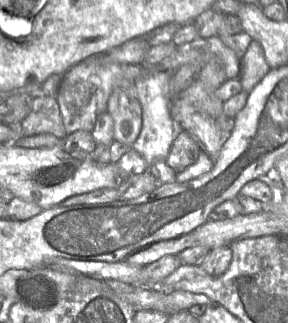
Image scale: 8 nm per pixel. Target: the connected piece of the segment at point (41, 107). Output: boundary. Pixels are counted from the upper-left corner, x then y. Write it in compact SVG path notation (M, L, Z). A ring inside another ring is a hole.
M55 96L33 98L29 114L19 124L19 133L23 136L50 133L61 141L66 138L67 132Z

